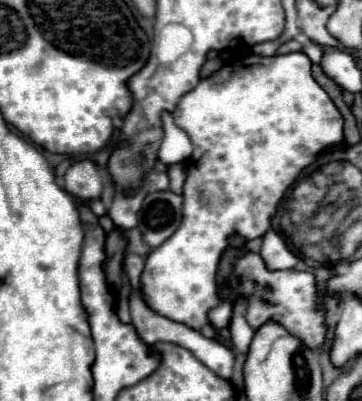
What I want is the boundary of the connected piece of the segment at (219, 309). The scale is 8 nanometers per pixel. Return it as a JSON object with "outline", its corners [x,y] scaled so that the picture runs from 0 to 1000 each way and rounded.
{"outline":[[[616,751],[616,756],[605,756],[605,761],[577,781],[577,796],[583,796],[588,815],[610,820],[610,815],[627,815],[627,810],[633,810],[638,781],[644,781],[644,756]]]}

